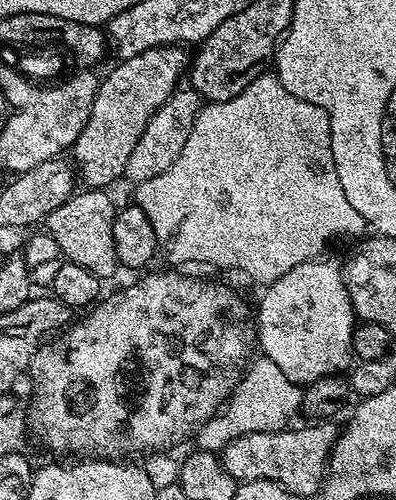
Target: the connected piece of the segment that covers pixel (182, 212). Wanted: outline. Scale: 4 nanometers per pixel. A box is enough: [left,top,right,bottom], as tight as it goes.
[135,75,366,283]

